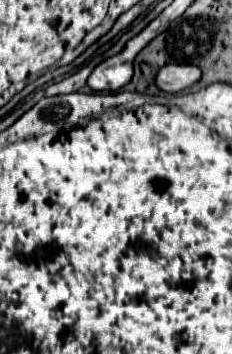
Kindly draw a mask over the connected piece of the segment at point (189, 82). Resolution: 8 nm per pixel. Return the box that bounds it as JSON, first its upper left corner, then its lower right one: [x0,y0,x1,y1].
[156,63,202,93]

